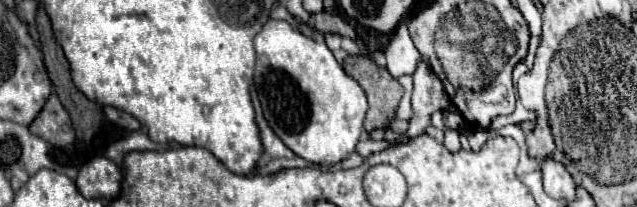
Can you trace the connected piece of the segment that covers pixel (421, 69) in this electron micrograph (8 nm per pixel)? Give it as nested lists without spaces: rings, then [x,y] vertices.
[[[423,61],[417,63],[417,69],[413,73],[411,103],[413,103],[413,117],[411,117],[409,129],[407,129],[409,137],[423,135],[425,129],[431,125],[433,111],[449,107],[449,97],[443,89],[443,83]]]

